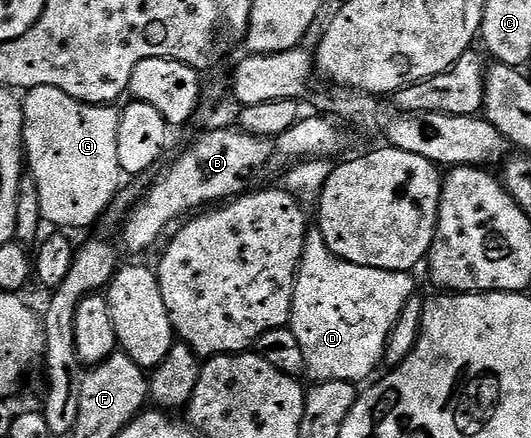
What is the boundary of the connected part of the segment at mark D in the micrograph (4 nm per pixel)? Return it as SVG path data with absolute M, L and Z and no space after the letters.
M309 228L308 236L304 238L300 269L296 272L290 328L294 339L298 339L298 344L302 346L302 355L306 355L306 373L309 378L313 377L313 382L367 382L367 377L376 368L381 368L390 331L394 323L398 323L402 307L406 307L408 300L417 292L416 281L412 276L411 272L399 273L350 263L330 251L319 228Z

